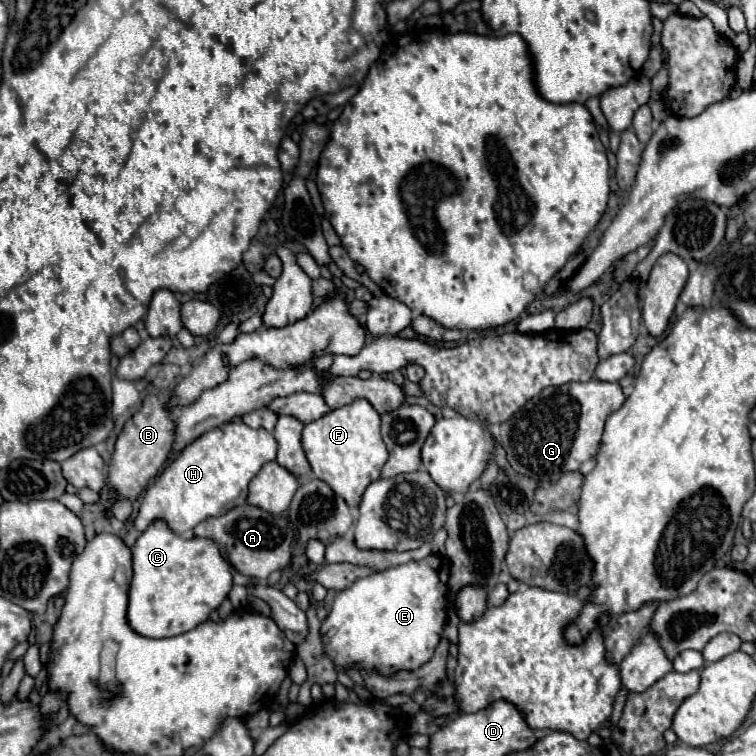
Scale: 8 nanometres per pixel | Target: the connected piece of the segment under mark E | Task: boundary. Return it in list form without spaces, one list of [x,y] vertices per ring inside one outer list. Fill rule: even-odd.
[[[431,553],[421,561],[409,561],[385,571],[375,571],[337,595],[327,619],[321,625],[323,645],[331,645],[331,659],[337,667],[355,667],[355,661],[363,661],[363,665],[379,665],[379,669],[387,673],[387,669],[415,669],[415,665],[423,665],[431,659],[447,617],[445,595],[449,569],[443,559],[443,555]]]

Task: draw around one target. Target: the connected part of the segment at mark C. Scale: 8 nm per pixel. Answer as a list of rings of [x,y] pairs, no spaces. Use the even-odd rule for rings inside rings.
[[[155,519],[133,545],[133,579],[127,623],[143,637],[175,637],[205,623],[233,587],[231,563],[211,539],[183,539],[165,521]]]

